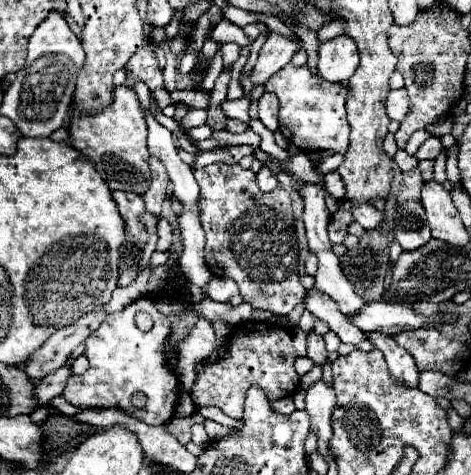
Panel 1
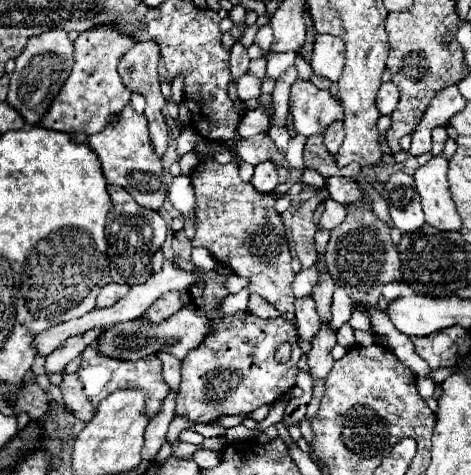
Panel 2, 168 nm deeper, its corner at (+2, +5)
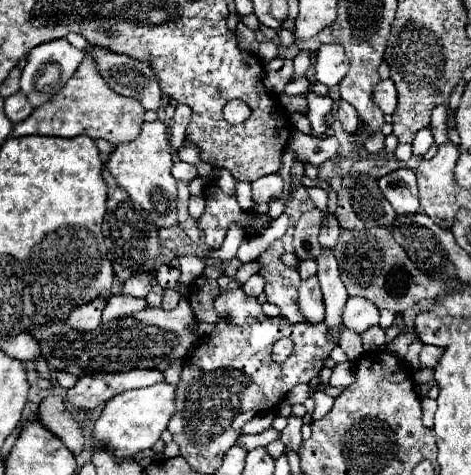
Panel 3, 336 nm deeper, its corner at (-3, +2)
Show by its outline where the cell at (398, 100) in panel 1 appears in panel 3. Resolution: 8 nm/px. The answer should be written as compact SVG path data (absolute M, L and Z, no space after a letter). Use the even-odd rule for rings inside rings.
M391 79L379 81L373 89L373 103L383 111L383 113L393 113L397 107L397 89Z

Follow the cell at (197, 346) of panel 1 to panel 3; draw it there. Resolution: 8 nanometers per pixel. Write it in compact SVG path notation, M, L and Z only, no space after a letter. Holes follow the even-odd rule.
M181 297L179 305L173 311L145 307L121 319L101 323L97 329L87 333L69 327L67 321L29 327L27 333L39 343L41 355L55 371L67 371L75 377L83 377L95 373L155 369L161 361L185 359L185 355L189 355L193 343L197 341L197 337L189 331L189 323L197 323L197 319L193 319L189 301Z

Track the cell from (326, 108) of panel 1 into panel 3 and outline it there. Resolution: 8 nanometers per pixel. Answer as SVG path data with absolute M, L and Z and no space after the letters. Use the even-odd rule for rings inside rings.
M315 95L315 99L307 99L309 101L309 111L307 111L307 117L311 121L311 127L313 127L313 133L317 137L321 137L325 131L327 131L327 123L325 123L325 115L333 109L333 101L329 97L321 97L321 95Z

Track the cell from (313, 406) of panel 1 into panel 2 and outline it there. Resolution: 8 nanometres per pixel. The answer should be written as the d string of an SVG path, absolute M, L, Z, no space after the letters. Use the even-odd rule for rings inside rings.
M322 324L316 340L312 340L312 350L308 352L308 366L312 380L326 380L334 358L330 356L330 348L336 344L336 332L330 332L328 324Z

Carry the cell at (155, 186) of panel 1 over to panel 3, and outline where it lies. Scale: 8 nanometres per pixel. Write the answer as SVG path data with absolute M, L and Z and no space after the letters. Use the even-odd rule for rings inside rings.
M91 47L91 55L99 75L115 93L137 99L147 111L159 109L161 89L149 63L135 61L101 47Z

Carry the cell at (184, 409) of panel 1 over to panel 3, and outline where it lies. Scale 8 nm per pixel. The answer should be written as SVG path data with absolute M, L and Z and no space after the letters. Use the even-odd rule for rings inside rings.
M267 412L265 414L269 415L263 415L262 417L261 414L255 415L255 417L242 427L241 432L243 434L259 434L269 429L276 415L273 415L273 412Z

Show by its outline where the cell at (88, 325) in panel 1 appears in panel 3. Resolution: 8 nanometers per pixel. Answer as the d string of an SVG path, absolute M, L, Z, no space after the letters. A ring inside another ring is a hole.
M151 271L151 273L141 273L141 275L135 275L135 277L127 279L125 287L123 287L123 293L133 295L133 297L147 297L155 275L157 275L157 271Z

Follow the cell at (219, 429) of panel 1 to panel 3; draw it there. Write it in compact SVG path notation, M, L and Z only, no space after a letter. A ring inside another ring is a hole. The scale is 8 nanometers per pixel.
M301 383L301 385L295 385L289 395L287 395L287 401L291 401L291 405L295 403L305 403L305 399L309 397L309 385Z

